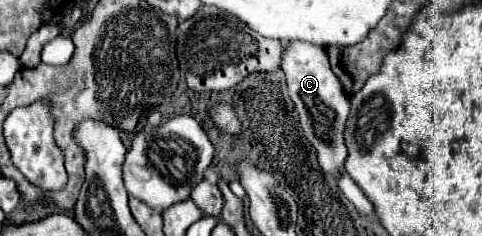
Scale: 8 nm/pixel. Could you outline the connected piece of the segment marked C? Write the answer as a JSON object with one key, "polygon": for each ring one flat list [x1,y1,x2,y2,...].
{"polygon":[[290,41,284,45,280,69,286,73,288,95,300,115,304,137,316,149,318,165,324,173,338,179,348,157,348,149,344,143,344,125,350,113,350,97,344,93,344,89,332,89,330,63,324,47,316,47,306,41]]}

